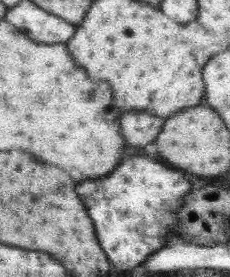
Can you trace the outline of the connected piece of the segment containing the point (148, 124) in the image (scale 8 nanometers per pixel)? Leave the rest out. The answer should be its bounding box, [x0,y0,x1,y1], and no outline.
[120,113,162,147]

